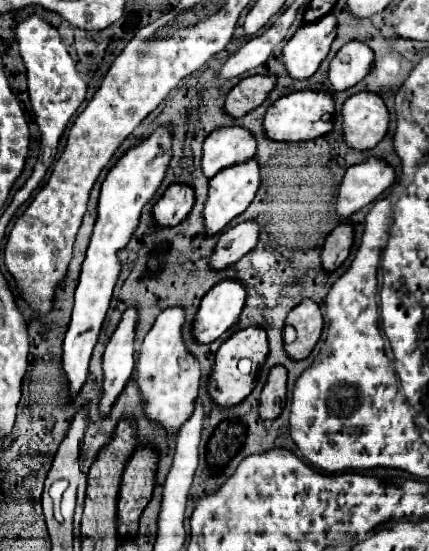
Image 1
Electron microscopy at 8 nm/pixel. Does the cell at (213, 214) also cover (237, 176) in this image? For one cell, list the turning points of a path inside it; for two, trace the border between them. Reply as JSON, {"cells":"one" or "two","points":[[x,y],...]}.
{"cells":"one","points":[[219,195]]}

